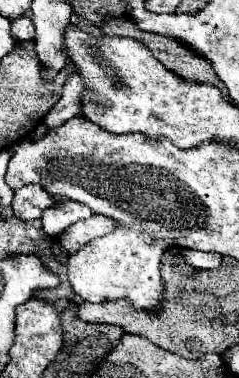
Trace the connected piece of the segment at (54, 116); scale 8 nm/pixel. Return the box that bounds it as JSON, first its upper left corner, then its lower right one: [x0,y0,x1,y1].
[44,67,84,129]

